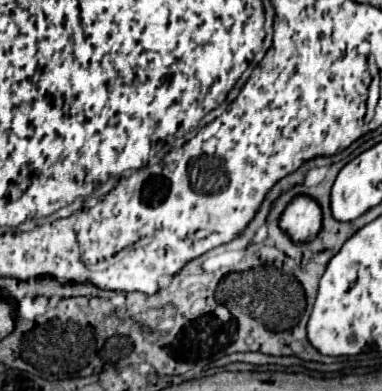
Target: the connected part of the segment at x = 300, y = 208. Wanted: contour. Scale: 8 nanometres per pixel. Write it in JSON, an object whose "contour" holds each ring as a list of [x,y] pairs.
{"contour":[[[298,194],[280,214],[278,226],[296,244],[306,244],[322,230],[322,208],[312,196]]]}

